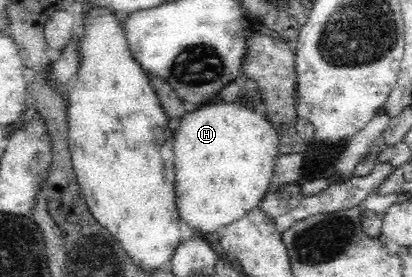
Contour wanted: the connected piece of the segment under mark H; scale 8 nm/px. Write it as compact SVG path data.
M215 96L195 106L192 112L185 112L180 123L174 135L175 192L179 214L195 231L214 232L219 226L239 218L249 207L257 206L264 198L274 166L281 157L278 128L267 113L255 110L247 96L228 97L227 100Z

